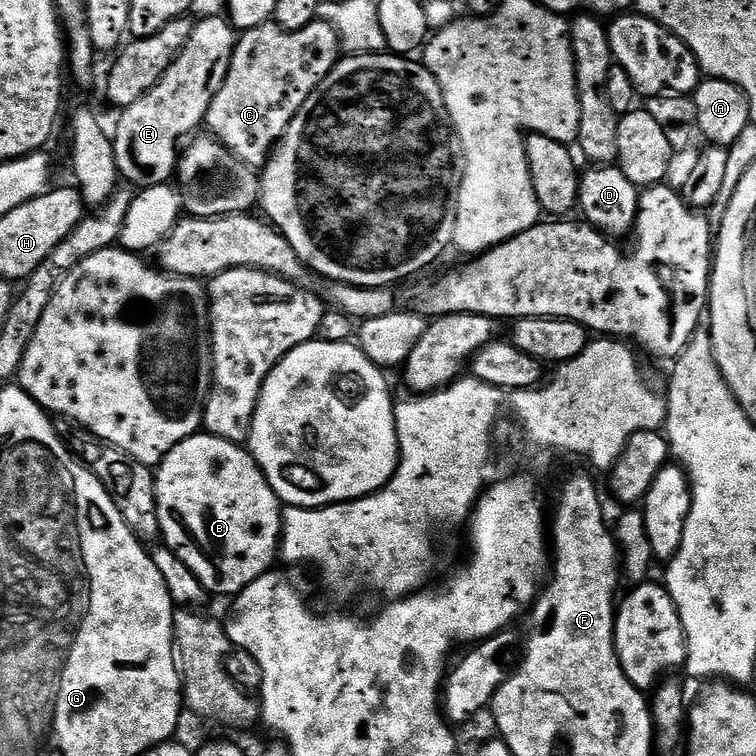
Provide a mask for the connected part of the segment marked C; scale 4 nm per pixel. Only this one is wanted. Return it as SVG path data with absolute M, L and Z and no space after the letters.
M319 18L310 22L310 26L302 26L302 30L286 30L275 22L243 29L236 42L226 82L222 82L222 90L218 90L218 94L214 94L210 102L207 131L225 148L229 148L242 163L257 170L263 169L274 151L274 146L283 140L290 122L294 122L298 110L302 110L306 98L314 94L317 86L327 78L330 70L334 70L334 66L341 59L340 36L334 26Z

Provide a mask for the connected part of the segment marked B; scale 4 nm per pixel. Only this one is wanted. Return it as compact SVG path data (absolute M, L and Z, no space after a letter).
M197 434L178 442L154 475L163 547L178 554L213 597L234 598L275 565L284 508L247 447Z

